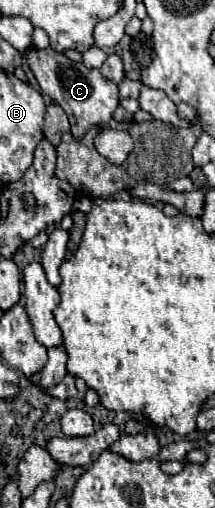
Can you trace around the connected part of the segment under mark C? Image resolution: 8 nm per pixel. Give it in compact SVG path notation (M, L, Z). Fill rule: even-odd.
M47 47L47 49L29 49L29 51L25 53L25 57L27 57L27 65L31 67L31 71L33 71L33 75L35 75L37 83L39 83L41 91L47 93L55 103L59 103L59 105L63 107L63 111L69 115L71 127L73 127L71 115L81 115L81 113L83 113L83 121L77 121L77 123L83 123L83 125L85 125L85 133L87 133L87 129L89 129L91 125L107 125L107 123L109 123L109 119L111 119L115 107L119 105L119 95L117 95L117 85L115 85L113 81L105 79L105 77L99 73L99 69L85 67L83 63L73 63L67 55L57 53L57 51L51 49L51 47Z

